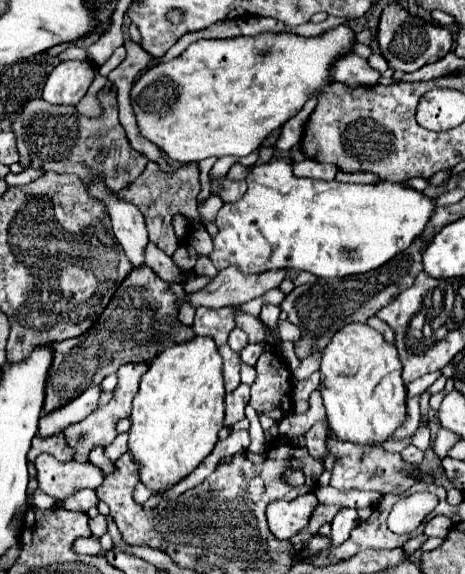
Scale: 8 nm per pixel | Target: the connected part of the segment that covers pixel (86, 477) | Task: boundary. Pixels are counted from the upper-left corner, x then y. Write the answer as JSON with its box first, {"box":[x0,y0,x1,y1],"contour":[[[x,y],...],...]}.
{"box":[34,454,104,500],"contour":[[[40,454],[34,462],[38,470],[38,484],[40,490],[48,496],[54,496],[56,500],[64,500],[78,490],[92,488],[96,490],[104,482],[104,470],[96,464],[88,462],[58,462],[54,456]]]}

